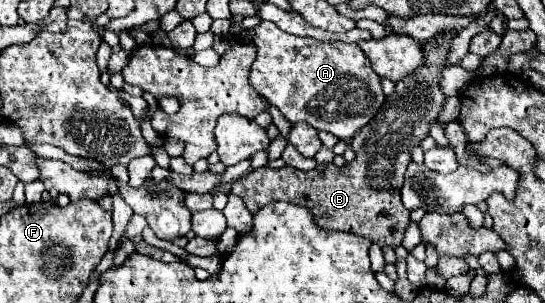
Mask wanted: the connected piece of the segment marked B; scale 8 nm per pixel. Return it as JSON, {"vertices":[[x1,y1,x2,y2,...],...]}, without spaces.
{"vertices":[[456,32,438,34,422,46,426,66,398,82,396,90,384,100,378,114,354,136,354,162,348,162,342,168,334,164,318,164,308,172,292,166,284,166,280,170,262,166,234,180,230,194,242,198,252,214,274,200,286,200,310,208,316,222,328,230,352,232,378,246,400,246,410,222,410,210,400,202,400,186,410,162,410,150,428,136,428,126,436,120,446,98,438,86,438,72,446,66,446,48,452,36,456,36]]}

